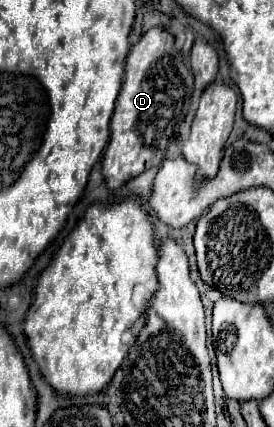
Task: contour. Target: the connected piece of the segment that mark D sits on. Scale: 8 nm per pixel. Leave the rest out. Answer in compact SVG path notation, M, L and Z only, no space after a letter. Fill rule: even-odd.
M153 28L145 32L137 46L131 48L127 62L125 62L125 80L117 98L117 108L111 118L111 142L103 156L103 176L109 190L119 190L125 186L127 180L139 176L141 172L157 166L161 160L167 158L167 152L173 142L177 142L181 124L191 104L191 90L193 90L193 76L189 70L189 62L179 54L175 48L175 38L161 28Z

